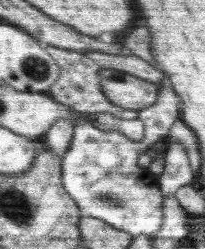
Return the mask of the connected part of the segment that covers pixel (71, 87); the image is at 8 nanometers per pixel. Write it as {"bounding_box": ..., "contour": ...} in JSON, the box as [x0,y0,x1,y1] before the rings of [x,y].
{"bounding_box":[43,44,140,120],"contour":[[[45,44],[43,46],[52,56],[56,65],[61,69],[58,79],[51,85],[51,88],[48,89],[48,94],[53,96],[58,103],[62,103],[76,112],[112,114],[121,120],[140,117],[137,110],[120,107],[112,103],[106,97],[106,94],[99,85],[99,65],[95,61],[88,59],[83,52],[67,50],[50,44]]]}

